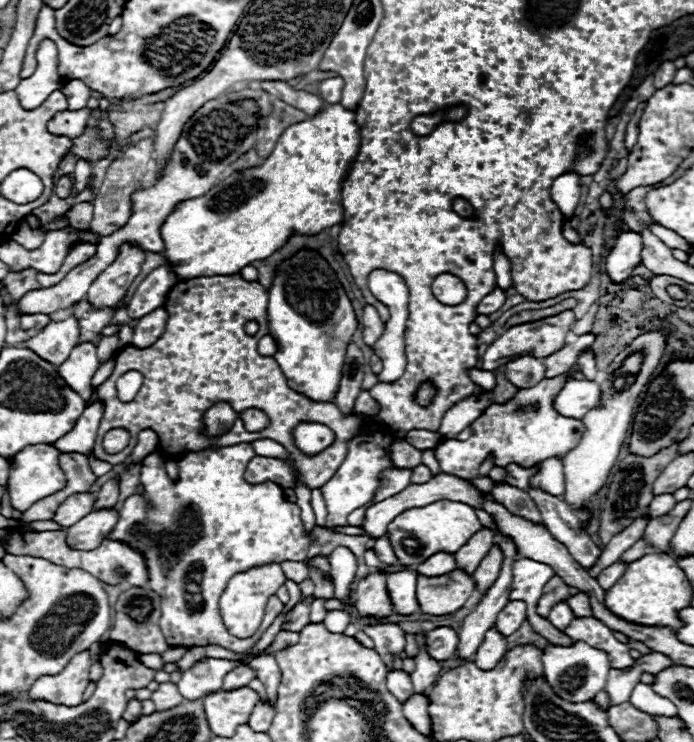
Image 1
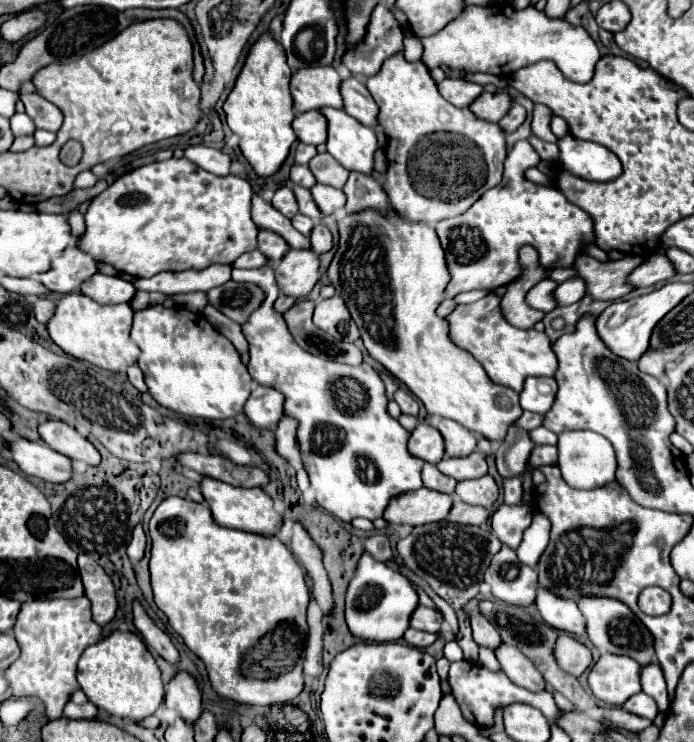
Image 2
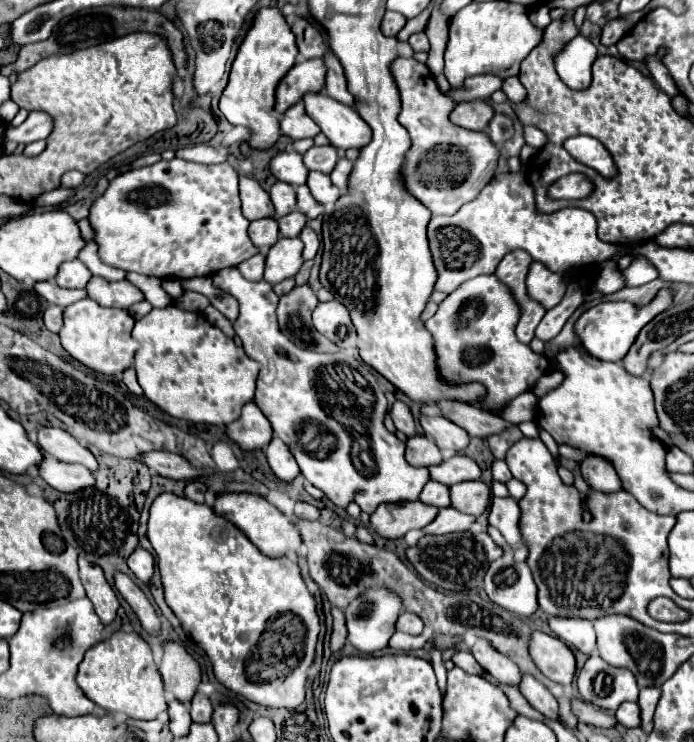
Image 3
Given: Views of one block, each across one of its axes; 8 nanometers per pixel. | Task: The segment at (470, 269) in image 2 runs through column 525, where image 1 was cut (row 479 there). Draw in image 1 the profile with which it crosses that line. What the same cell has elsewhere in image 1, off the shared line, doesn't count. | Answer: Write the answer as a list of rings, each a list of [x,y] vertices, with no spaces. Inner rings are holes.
[[[248,442],[222,446],[222,448],[206,448],[202,452],[190,452],[186,456],[180,456],[178,460],[180,472],[176,482],[172,482],[168,474],[164,472],[162,460],[148,456],[144,460],[142,474],[140,474],[144,494],[134,494],[124,502],[120,520],[108,534],[110,540],[120,540],[128,544],[130,548],[138,550],[140,554],[144,554],[144,562],[148,568],[146,586],[158,592],[162,600],[160,628],[170,646],[190,648],[190,646],[218,644],[232,652],[250,650],[268,630],[268,626],[276,620],[276,616],[284,610],[284,604],[276,596],[272,596],[276,594],[276,588],[284,584],[286,580],[284,570],[278,562],[284,562],[284,560],[304,562],[308,556],[308,542],[304,540],[306,534],[300,520],[300,508],[296,504],[290,504],[284,498],[284,490],[276,482],[250,484],[244,480],[246,458],[252,458],[252,456],[256,456],[256,452]]]

